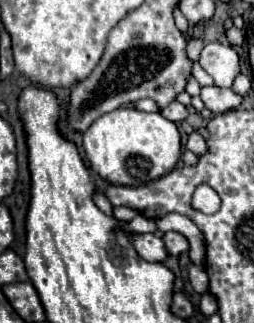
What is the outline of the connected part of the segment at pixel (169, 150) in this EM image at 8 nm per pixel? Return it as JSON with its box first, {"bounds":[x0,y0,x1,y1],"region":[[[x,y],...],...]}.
{"bounds":[83,106,181,186],"region":[[[121,106],[97,118],[83,134],[83,148],[89,166],[111,184],[141,186],[171,172],[181,156],[181,132],[161,112],[141,112]]]}

